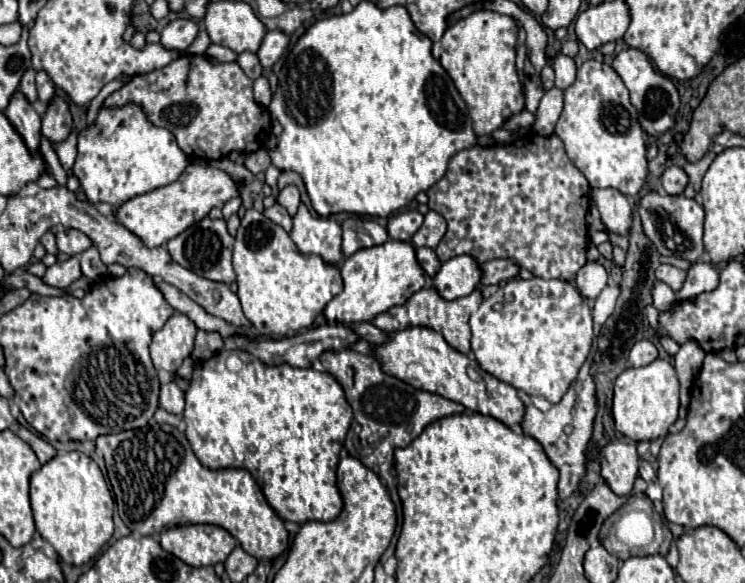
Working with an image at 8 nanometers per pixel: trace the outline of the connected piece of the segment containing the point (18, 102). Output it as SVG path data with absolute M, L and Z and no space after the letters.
M16 92L4 114L12 122L16 132L22 136L28 150L34 156L40 156L40 116L32 108L32 104L20 92Z

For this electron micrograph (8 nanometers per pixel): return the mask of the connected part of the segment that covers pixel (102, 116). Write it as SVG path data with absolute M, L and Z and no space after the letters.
M128 104L116 110L102 108L92 126L78 136L78 156L72 166L88 202L122 206L134 196L152 192L180 178L190 158L178 148L174 136L146 120L140 106Z

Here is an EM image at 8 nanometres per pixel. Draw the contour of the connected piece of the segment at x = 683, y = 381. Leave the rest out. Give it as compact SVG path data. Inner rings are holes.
M684 342L684 346L680 346L678 354L674 356L674 368L676 368L678 380L680 380L680 392L682 392L684 404L688 402L688 390L692 386L692 380L700 372L704 356L706 356L704 350L700 350L700 346L696 346L696 342Z

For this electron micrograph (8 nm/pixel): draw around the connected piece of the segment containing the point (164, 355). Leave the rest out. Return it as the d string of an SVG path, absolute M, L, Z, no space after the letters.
M172 314L168 322L154 332L150 344L150 356L156 370L176 372L182 360L192 352L196 326L186 314Z

